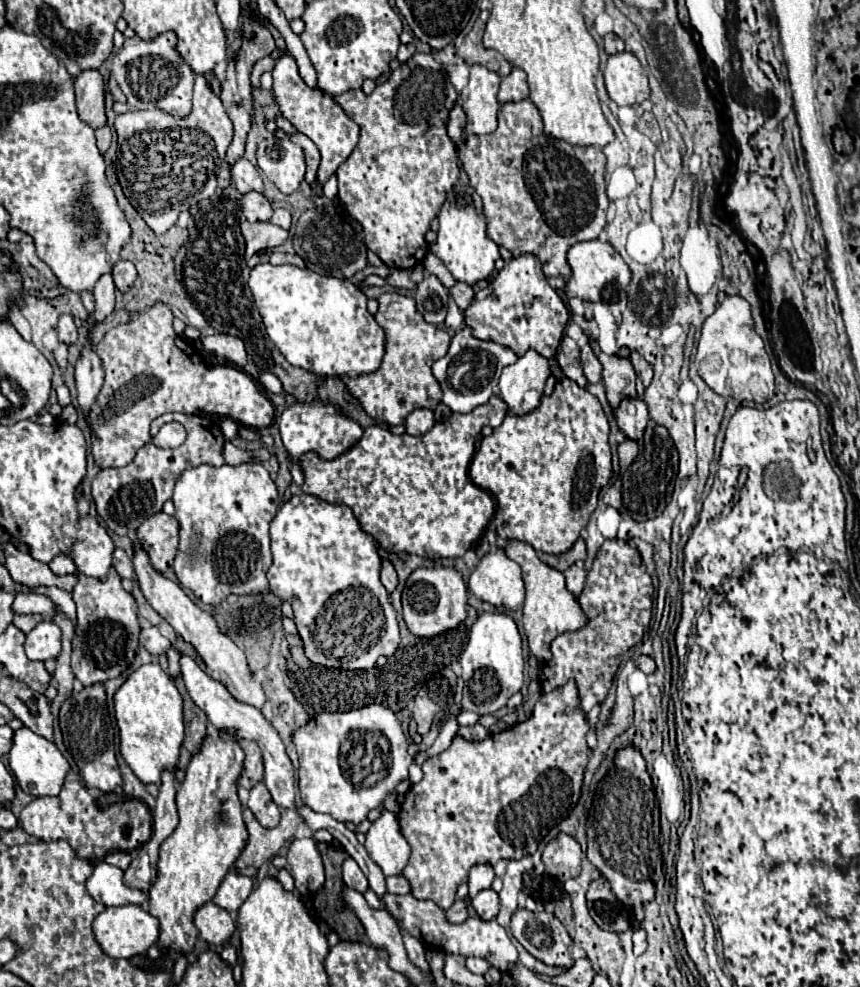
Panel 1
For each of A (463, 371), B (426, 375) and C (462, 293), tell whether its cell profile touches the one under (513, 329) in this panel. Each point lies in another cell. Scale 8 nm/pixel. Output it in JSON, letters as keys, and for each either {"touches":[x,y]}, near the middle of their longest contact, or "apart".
{"A":{"touches":[490,340]},"B":"apart","C":{"touches":[471,301]}}

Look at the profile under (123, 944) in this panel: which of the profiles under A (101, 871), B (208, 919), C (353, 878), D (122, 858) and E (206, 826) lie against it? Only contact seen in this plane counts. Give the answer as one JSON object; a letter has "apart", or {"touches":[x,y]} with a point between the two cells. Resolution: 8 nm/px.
{"A":{"touches":[123,904]},"B":"apart","C":"apart","D":"apart","E":{"touches":[159,925]}}

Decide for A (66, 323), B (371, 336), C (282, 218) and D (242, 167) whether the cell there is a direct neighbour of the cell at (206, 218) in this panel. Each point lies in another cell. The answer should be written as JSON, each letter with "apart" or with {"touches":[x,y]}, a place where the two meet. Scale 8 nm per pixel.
{"A":"apart","B":{"touches":[267,333]},"C":"apart","D":{"touches":[236,188]}}

